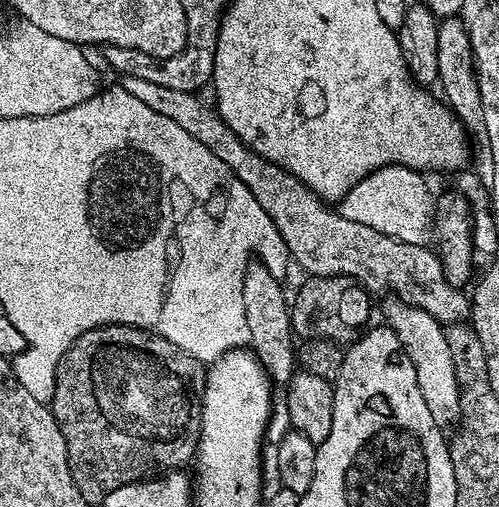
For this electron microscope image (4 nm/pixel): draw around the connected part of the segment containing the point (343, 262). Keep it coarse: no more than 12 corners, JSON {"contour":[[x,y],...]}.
{"contour":[[122,86],[218,154],[309,277],[389,288],[445,326],[469,297],[439,255],[352,222],[254,154],[197,93]]}

